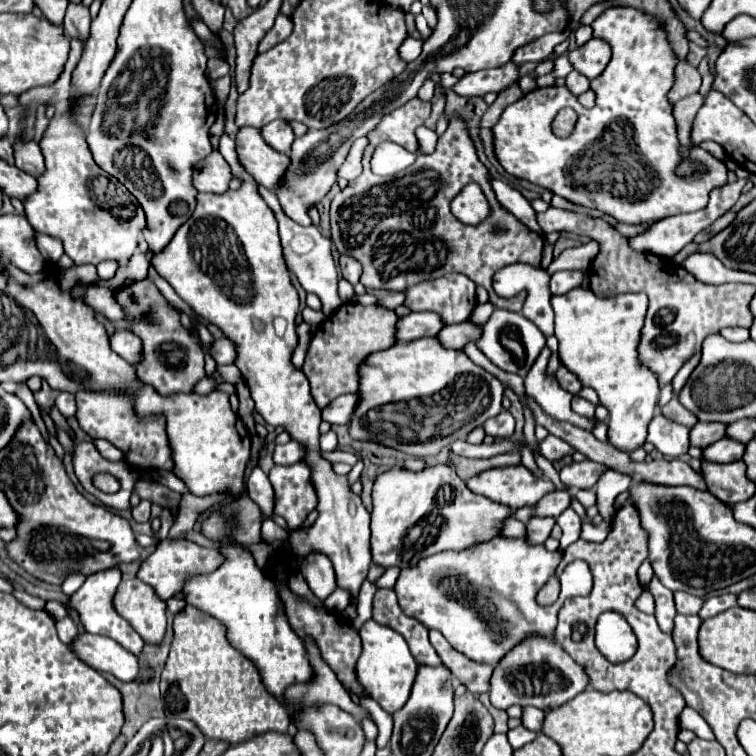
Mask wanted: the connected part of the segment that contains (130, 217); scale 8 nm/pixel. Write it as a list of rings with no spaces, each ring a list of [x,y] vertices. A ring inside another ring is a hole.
[[[78,112],[56,114],[40,140],[46,170],[38,178],[34,194],[24,198],[24,212],[36,232],[50,234],[64,242],[74,264],[100,264],[102,260],[126,262],[138,248],[138,236],[146,226],[138,200],[114,176],[96,166],[86,144]]]

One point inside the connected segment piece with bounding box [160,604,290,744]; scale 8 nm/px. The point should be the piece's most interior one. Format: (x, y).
(204, 679)

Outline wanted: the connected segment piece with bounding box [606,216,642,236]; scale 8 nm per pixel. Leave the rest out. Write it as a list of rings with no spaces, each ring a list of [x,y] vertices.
[[[608,216],[606,222],[612,224],[618,232],[624,232],[626,236],[638,236],[638,234],[642,234],[642,224],[636,224],[636,226],[634,224],[622,224],[622,222],[616,222],[612,216]]]

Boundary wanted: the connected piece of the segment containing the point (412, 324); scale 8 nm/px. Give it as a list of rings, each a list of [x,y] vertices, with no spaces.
[[[410,312],[398,320],[398,342],[438,336],[444,326],[444,320],[436,312]]]

